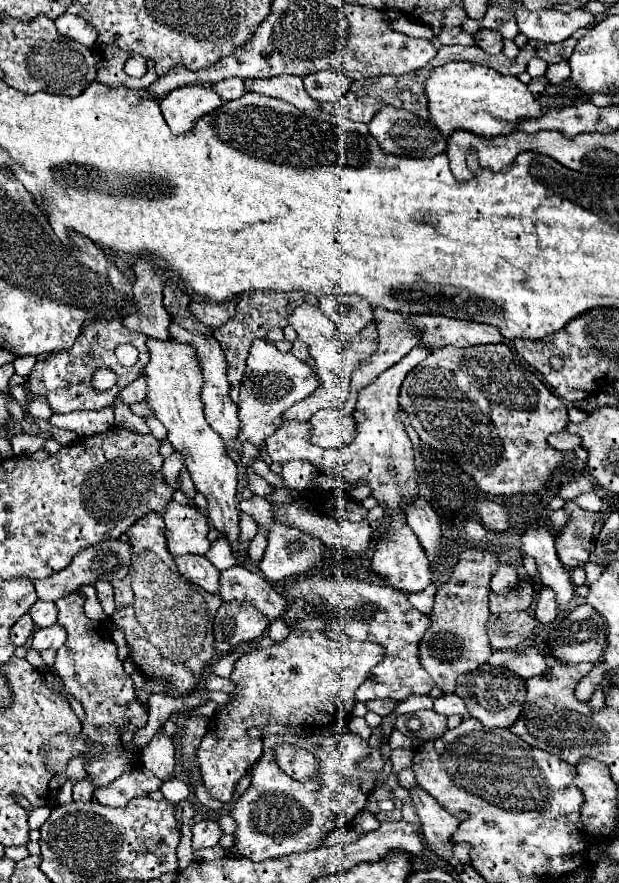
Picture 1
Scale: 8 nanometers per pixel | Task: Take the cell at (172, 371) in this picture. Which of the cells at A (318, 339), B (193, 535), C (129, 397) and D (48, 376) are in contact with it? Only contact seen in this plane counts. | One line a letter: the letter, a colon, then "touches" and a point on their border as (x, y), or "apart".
A: apart
B: touches (206, 520)
C: touches (147, 385)
D: touches (149, 355)

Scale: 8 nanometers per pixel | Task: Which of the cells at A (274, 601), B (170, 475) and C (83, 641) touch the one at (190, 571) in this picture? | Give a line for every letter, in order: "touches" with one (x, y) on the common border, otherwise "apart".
A: touches (218, 582)
B: apart
C: apart

